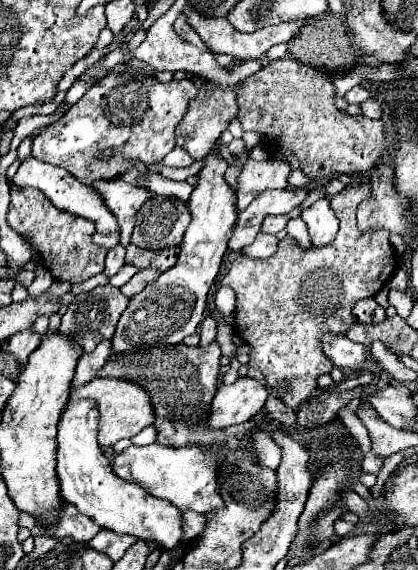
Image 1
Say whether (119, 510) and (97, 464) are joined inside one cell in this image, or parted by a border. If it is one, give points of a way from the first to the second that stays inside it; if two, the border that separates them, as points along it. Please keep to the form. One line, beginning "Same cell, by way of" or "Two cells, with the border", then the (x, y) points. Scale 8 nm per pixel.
Same cell, by way of (94, 486)

